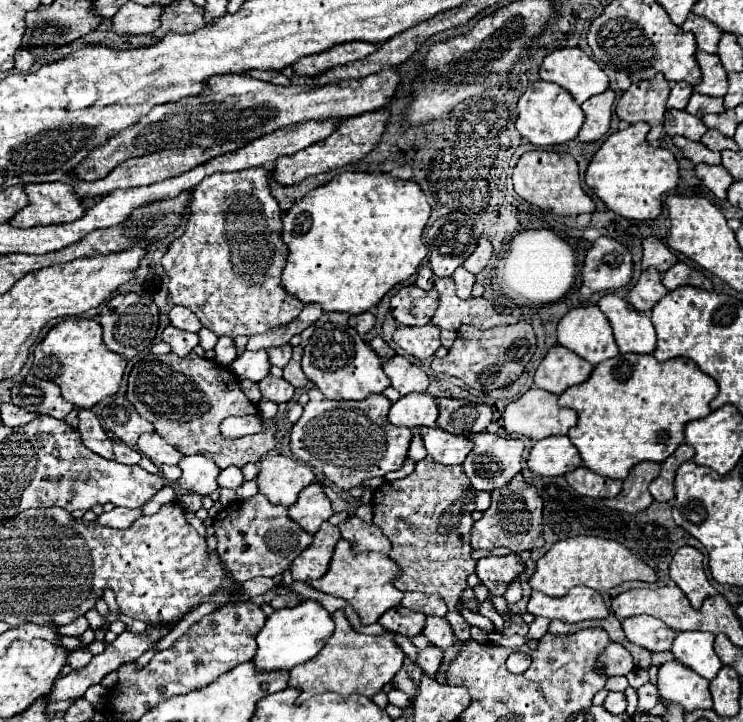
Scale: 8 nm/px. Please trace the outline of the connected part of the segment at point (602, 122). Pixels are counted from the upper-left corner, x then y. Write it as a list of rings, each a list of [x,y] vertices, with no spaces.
[[[607,88],[605,92],[591,96],[585,104],[581,104],[581,108],[585,112],[585,122],[577,136],[581,142],[595,142],[603,134],[607,134],[609,124],[611,124],[613,100],[615,100],[615,92],[611,88]]]

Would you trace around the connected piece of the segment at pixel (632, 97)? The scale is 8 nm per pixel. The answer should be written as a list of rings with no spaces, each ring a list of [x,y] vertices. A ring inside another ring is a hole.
[[[655,74],[651,80],[641,80],[633,82],[629,90],[619,98],[615,112],[619,120],[625,120],[629,124],[635,122],[647,122],[651,126],[647,140],[655,144],[659,138],[663,138],[663,116],[665,116],[665,102],[669,96],[669,82],[661,76]]]

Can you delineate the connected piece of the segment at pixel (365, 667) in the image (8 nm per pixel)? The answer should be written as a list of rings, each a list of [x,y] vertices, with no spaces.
[[[343,610],[333,612],[335,632],[329,638],[329,642],[321,648],[321,654],[313,658],[313,662],[305,662],[305,666],[297,666],[297,670],[289,672],[289,686],[299,688],[301,694],[297,698],[297,704],[305,702],[311,696],[323,694],[323,692],[335,692],[341,696],[349,694],[361,694],[373,698],[383,684],[391,682],[393,676],[401,670],[405,654],[395,644],[393,636],[365,636],[353,630],[353,626],[347,622]]]

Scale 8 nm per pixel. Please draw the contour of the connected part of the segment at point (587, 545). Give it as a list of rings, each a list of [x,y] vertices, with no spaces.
[[[575,536],[559,540],[551,550],[537,560],[537,568],[529,578],[529,586],[547,596],[565,596],[573,586],[587,586],[597,592],[605,592],[625,580],[643,580],[655,582],[657,576],[643,560],[639,560],[629,548],[619,542],[595,536]]]

